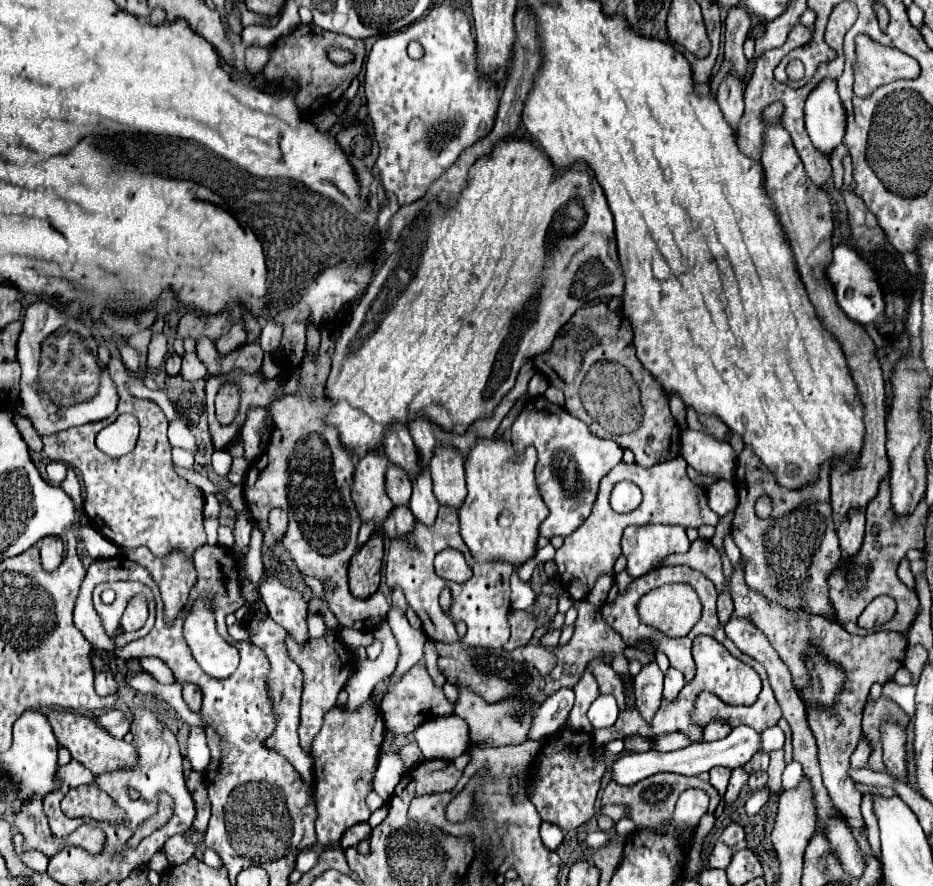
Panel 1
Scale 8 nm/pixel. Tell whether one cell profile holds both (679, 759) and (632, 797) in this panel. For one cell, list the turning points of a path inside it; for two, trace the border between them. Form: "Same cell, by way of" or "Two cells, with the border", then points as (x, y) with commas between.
Two cells, with the border (611, 781), (617, 782), (620, 786), (628, 787), (640, 783), (640, 780), (648, 779), (648, 776), (659, 773), (697, 776)

